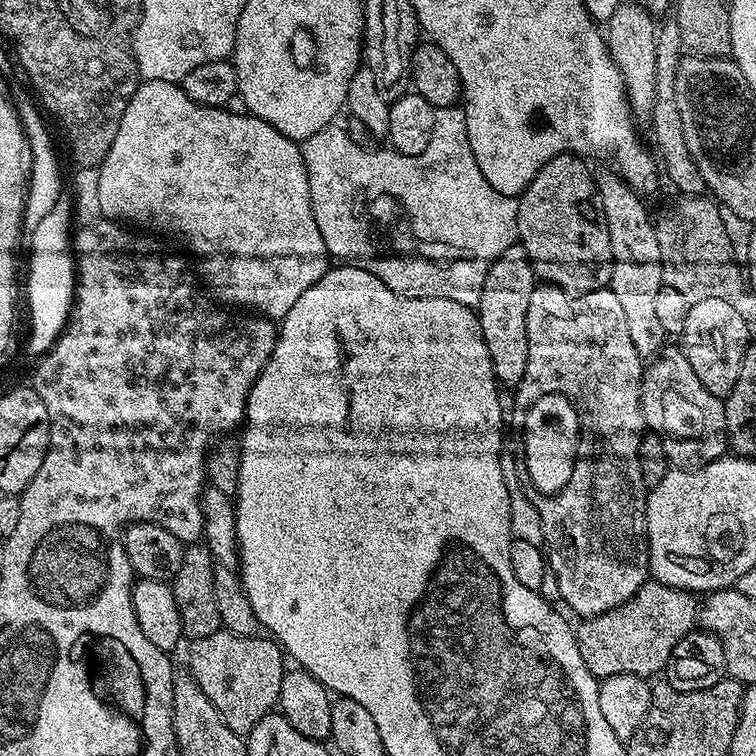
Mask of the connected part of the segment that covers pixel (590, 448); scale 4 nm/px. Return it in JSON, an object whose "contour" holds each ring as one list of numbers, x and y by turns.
{"contour":[[537,283,536,289,530,294,530,310,526,310,526,338,528,339,528,353,526,354,526,374,520,384,515,385,516,404,520,410,525,410,542,398,548,392,556,392,564,395,573,404,577,411,577,418,582,425,582,439,579,445,579,455,576,457,576,465,573,474,566,486,555,495,536,494,531,497,533,506,538,512,544,531,543,549,546,553,548,567,554,578,558,580,558,589,561,591,560,599,572,612,577,612,577,617,587,618,597,616,603,612,614,610,622,606,635,592,650,578,648,566,648,494,649,485,644,482,642,466,640,465,640,444,646,435,646,417,642,414,642,402,640,401,640,381,644,375,645,365,634,350,634,342,630,338,630,330,626,327,626,317,622,310,622,302,613,294,611,287,599,288,588,292,585,296,574,296,563,292,554,284]]}

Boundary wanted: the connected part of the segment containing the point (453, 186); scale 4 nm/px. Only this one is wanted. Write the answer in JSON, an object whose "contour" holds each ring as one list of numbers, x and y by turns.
{"contour":[[463,107,437,108,434,134,430,134,430,143,426,145,426,150,422,150,422,154,403,156,400,152,384,148,363,148,358,146,358,142,350,142,350,134,346,134,346,130,336,122,327,124,318,130,318,134,310,134,310,138,300,144,300,153,310,182,310,206,314,210,314,222,318,222,318,230,322,233,322,242,326,242,329,257,341,265,361,268,374,274,374,278,382,281,391,292,404,298,450,298,450,302,462,302,466,307,475,309,482,298,482,286,490,266,511,244,517,243,517,197,498,194,498,190,494,190,494,186,482,178,482,170,478,170,478,162,474,162,474,154,470,150]]}

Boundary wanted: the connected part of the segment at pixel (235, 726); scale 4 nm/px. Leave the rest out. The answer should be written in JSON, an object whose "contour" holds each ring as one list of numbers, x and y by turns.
{"contour":[[221,630,210,634,210,638,191,641,190,647,187,671,192,673,194,682,202,686,206,698,214,702,214,710,222,714,222,722,226,722,234,734,247,737,248,732,279,705,286,671,286,656,279,643,260,634,239,636,234,631]]}

